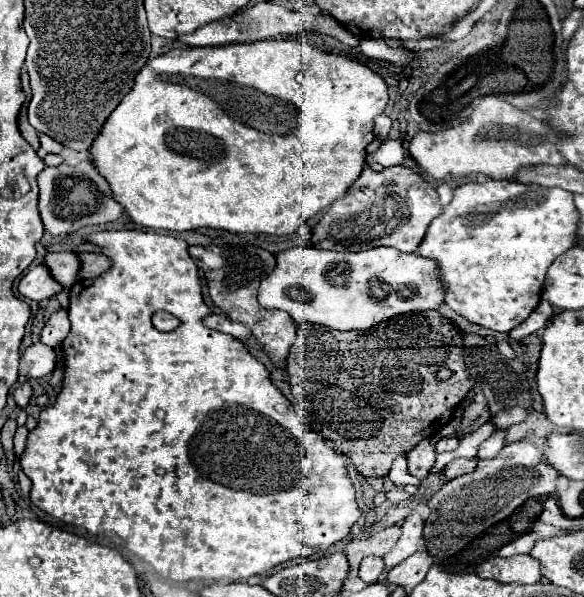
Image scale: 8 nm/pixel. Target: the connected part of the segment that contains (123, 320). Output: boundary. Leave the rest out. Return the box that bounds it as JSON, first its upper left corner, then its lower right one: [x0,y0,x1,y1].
[21,229,361,581]

